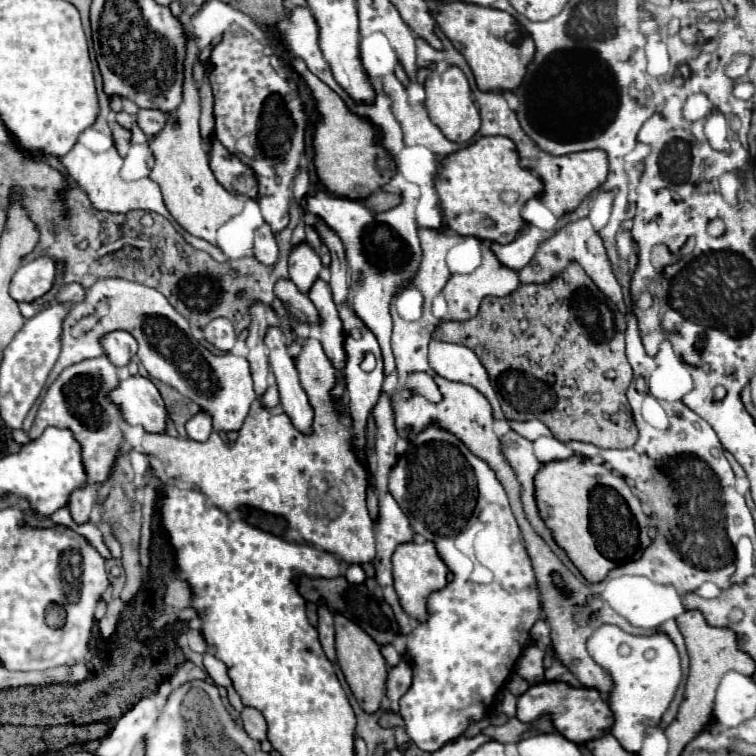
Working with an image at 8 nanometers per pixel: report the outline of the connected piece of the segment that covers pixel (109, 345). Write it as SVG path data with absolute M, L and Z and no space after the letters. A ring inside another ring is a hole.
M123 330L109 332L101 338L101 346L105 350L105 356L115 364L115 366L127 366L133 354L137 352L137 340Z

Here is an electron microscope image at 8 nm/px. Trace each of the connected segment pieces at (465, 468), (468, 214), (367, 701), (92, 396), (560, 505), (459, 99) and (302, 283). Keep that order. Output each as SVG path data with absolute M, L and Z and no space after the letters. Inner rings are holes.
M429 426L421 434L417 434L411 440L407 454L401 456L391 470L389 492L409 518L411 528L425 540L431 540L435 544L439 558L453 574L453 580L443 590L437 590L429 596L427 622L413 628L407 636L407 654L413 670L413 684L399 700L399 714L405 720L407 736L419 750L433 754L441 746L459 738L471 722L483 720L493 710L493 698L501 692L501 688L505 688L505 682L513 674L517 658L529 644L529 630L539 620L539 588L501 482L495 478L495 472L487 466L487 462L473 456L469 448L465 448L453 434L437 426ZM473 524L475 532L479 532L475 558L479 560L479 564L491 570L493 580L489 584L477 584L469 580L473 562L455 546L457 536Z
M481 136L467 148L461 148L441 162L441 172L435 176L443 226L461 236L475 236L497 244L509 244L523 230L521 206L541 194L543 184L537 174L519 166L515 144L505 136ZM503 194L517 194L515 202L505 202Z
M341 614L335 616L335 644L337 644L337 662L345 674L345 680L367 714L373 714L381 706L381 698L385 696L385 680L387 680L387 662L381 656L379 646L361 630L355 622L343 618Z
M105 356L83 360L79 364L65 368L59 374L59 378L49 386L49 390L39 406L39 412L35 416L35 422L29 430L29 438L35 440L41 436L41 432L47 426L71 428L75 438L81 442L87 484L85 484L85 488L79 488L71 494L71 504L69 504L71 518L77 524L83 524L89 520L93 500L97 498L99 488L109 482L115 458L121 454L121 446L125 444L125 438L121 436L121 428L119 428L119 422L121 422L119 408L107 400L107 392L113 390L117 386L117 382L119 380L115 374L115 366Z
M571 456L567 460L553 460L535 474L535 500L541 518L553 534L553 540L567 552L587 582L601 582L611 568L615 568L615 548L597 548L589 532L589 490L601 484L603 468L595 466L585 456Z
M449 66L445 72L437 74L433 72L431 76L427 76L425 80L425 108L429 118L433 118L433 124L439 126L439 130L453 142L469 142L475 132L481 126L481 118L479 118L479 110L473 104L471 98L471 88L469 82L465 78L465 74L457 68L457 66Z
M301 242L289 256L289 278L297 286L297 290L309 292L309 286L319 278L321 272L321 260L313 248L309 248L305 242Z

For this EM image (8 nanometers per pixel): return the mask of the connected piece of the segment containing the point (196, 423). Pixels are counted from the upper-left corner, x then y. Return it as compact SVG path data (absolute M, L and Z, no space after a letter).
M199 412L197 416L193 416L193 418L187 422L185 430L187 430L187 436L189 436L191 440L195 440L195 442L205 442L205 440L211 436L211 432L213 432L209 414L207 414L207 412Z

